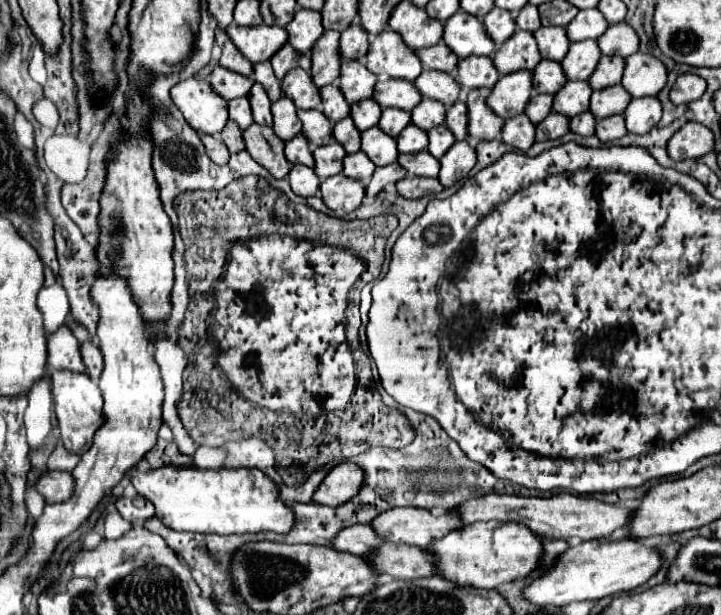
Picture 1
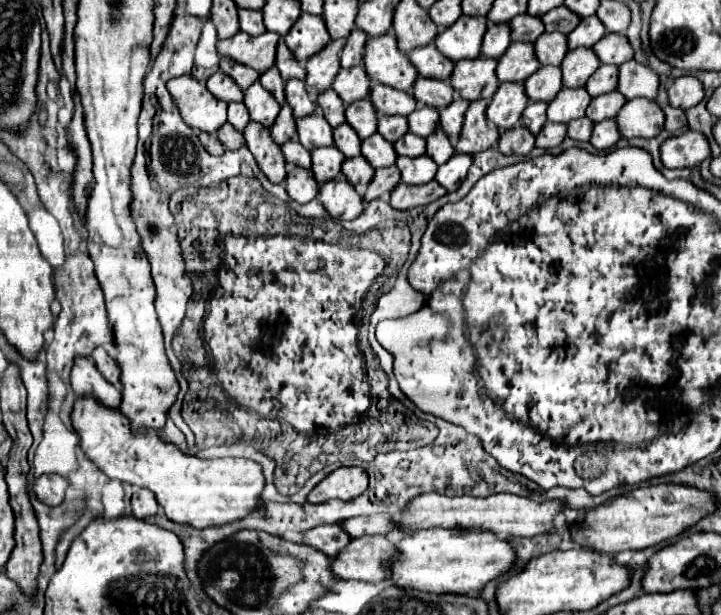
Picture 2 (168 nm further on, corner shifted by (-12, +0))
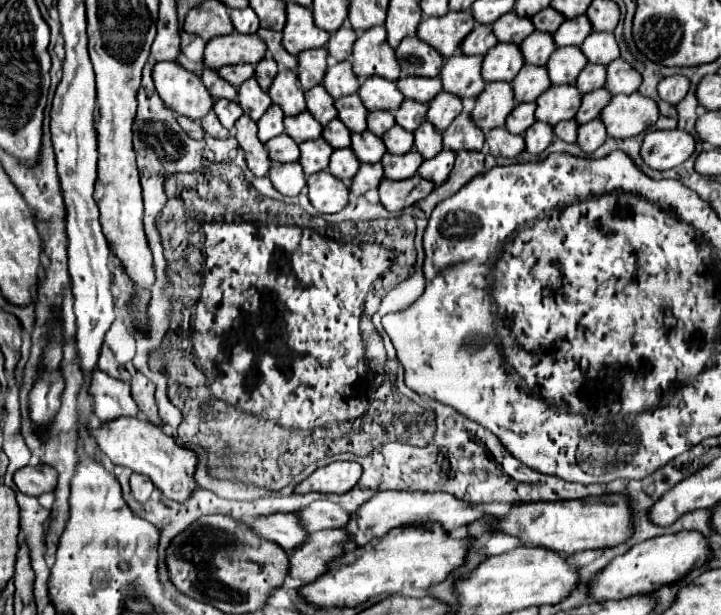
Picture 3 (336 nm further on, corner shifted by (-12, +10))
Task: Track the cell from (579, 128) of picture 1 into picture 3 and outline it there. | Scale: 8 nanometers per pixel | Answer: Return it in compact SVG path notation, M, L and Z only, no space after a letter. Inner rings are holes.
M564 120L560 124L554 126L554 134L566 142L576 142L576 136L578 136L578 128L580 124L576 124L576 120Z

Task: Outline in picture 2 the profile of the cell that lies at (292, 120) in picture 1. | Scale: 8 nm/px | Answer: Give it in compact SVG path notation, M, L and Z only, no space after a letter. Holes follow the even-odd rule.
M282 106L276 122L270 126L270 132L272 132L272 140L278 146L296 136L296 122L294 122L292 110L288 110L288 106Z

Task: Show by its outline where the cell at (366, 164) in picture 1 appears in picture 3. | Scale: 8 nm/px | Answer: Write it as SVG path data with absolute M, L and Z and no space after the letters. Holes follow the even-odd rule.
M344 148L344 150L334 150L332 158L330 158L330 172L344 180L350 182L356 172L360 168L360 160L356 160L356 154L352 152L352 148Z

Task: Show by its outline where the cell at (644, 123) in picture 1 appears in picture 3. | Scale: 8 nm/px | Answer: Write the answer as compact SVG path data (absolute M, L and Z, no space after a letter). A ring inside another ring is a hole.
M640 92L618 94L602 110L602 122L608 130L608 136L628 138L650 130L658 120L658 104L642 96Z

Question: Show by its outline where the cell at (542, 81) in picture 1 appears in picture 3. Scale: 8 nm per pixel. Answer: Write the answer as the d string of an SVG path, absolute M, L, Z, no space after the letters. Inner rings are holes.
M524 64L522 72L514 78L514 94L518 102L534 102L536 96L544 94L552 82L548 80L548 68L532 68L532 64Z

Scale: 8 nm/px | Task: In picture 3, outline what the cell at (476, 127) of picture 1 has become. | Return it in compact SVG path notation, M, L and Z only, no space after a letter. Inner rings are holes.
M462 112L460 116L456 116L456 120L442 132L444 138L444 148L450 150L482 150L484 146L484 132L480 132L480 128L476 128L476 124L472 124L472 116L470 112Z

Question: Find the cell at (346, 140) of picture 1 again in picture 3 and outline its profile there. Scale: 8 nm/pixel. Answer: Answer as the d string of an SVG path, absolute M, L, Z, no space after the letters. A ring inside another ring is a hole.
M334 118L330 124L324 126L322 138L326 138L332 148L348 148L350 146L348 144L350 132L348 132L348 128L344 128L342 120L338 120L338 118Z

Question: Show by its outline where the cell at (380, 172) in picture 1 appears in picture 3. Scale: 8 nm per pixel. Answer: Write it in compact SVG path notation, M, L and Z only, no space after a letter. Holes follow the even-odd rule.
M376 162L376 164L362 164L358 174L352 180L350 192L356 194L356 196L366 194L370 188L378 188L382 178L384 178L384 168L382 168L380 162Z

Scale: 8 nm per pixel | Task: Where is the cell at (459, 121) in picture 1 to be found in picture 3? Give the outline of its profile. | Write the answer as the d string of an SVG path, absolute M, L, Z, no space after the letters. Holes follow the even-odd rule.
M440 92L430 104L428 104L428 114L426 118L438 128L444 130L448 124L462 112L462 100L458 96L452 96L450 92Z

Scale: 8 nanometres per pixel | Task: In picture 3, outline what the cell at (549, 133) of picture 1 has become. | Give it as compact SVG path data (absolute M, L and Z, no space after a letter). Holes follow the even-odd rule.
M534 122L530 128L528 128L528 134L524 132L524 138L526 138L526 150L532 152L532 154L540 154L548 148L548 144L552 142L552 126L550 124L540 124L540 122Z

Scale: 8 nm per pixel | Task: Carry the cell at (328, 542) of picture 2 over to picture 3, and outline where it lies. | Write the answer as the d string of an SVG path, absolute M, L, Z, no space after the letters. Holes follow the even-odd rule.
M272 514L254 522L252 528L260 538L272 540L286 550L296 548L296 544L304 544L304 540L308 540L310 536L300 528L300 520L296 520L296 514Z

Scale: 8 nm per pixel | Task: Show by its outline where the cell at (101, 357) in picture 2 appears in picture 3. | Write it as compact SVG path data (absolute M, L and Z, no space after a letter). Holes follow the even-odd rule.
M104 344L104 348L100 350L100 360L98 360L98 368L102 370L102 372L106 372L108 376L112 376L112 378L118 378L118 380L124 380L124 382L128 382L130 380L130 374L128 374L128 370L116 360L116 356L114 356L114 352Z

